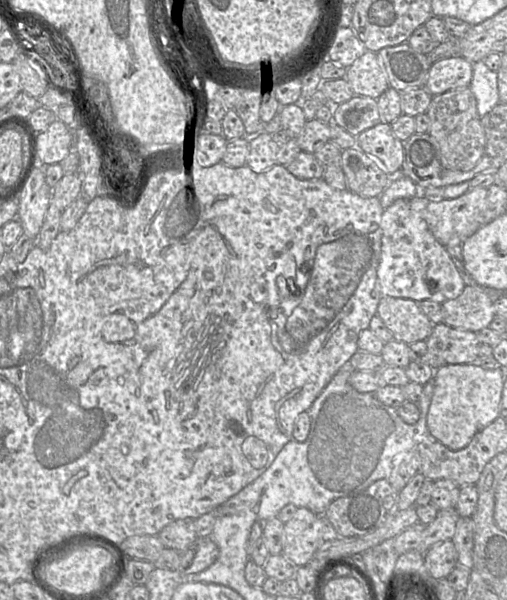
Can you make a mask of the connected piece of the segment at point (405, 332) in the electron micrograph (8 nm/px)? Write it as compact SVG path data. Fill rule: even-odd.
M382 297L376 315L391 330L394 339L408 345L426 341L434 327L412 299Z

